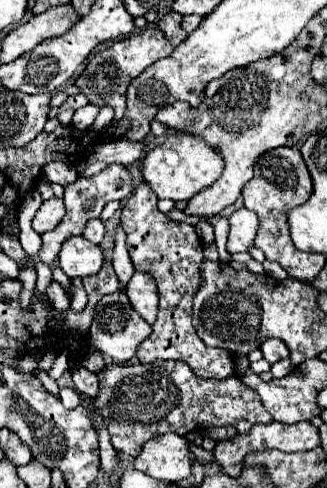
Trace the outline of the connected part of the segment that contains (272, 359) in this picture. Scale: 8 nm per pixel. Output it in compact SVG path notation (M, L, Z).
M267 339L261 347L261 353L263 353L263 359L269 361L271 365L289 357L289 351L287 351L287 345L281 341L281 339Z

